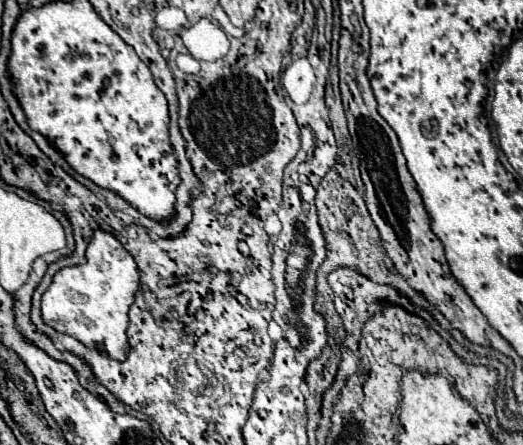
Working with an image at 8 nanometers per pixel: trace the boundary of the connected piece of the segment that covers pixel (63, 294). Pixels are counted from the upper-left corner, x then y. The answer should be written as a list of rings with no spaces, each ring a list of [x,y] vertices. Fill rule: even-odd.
[[[94,231],[94,239],[86,249],[86,263],[60,269],[48,291],[42,295],[42,319],[90,347],[96,347],[100,341],[108,357],[124,359],[128,349],[128,309],[136,291],[138,267],[132,255],[110,233]]]

